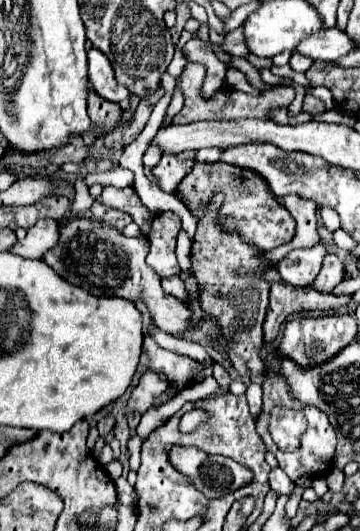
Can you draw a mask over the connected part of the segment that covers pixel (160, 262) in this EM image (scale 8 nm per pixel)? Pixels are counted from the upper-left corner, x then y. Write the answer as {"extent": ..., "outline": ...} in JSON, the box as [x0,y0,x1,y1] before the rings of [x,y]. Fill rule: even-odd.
{"extent":[146,212,180,276],"outline":[[[164,212],[156,215],[150,230],[150,254],[146,258],[148,266],[160,276],[178,276],[180,268],[176,262],[176,237],[180,230],[178,214]]]}

